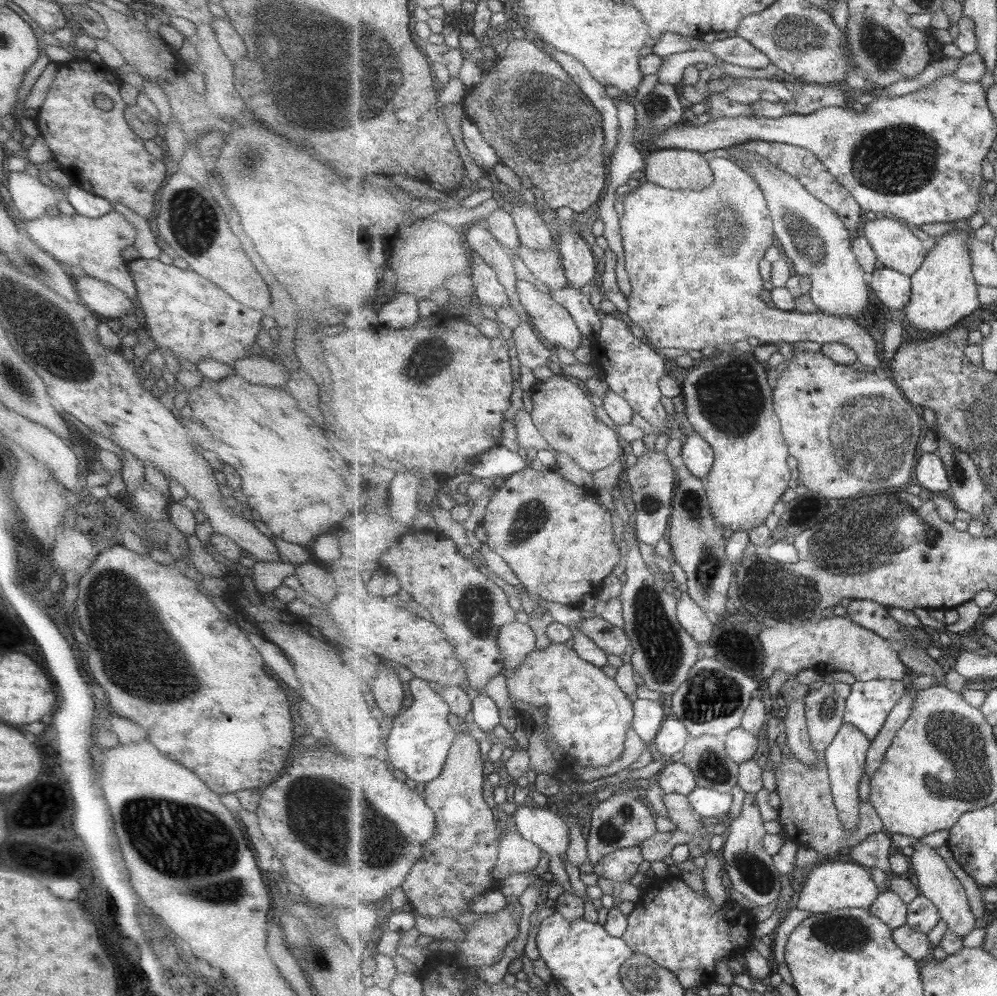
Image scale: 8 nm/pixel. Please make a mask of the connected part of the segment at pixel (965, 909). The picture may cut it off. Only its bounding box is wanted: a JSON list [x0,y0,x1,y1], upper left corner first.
[910,840,981,938]

